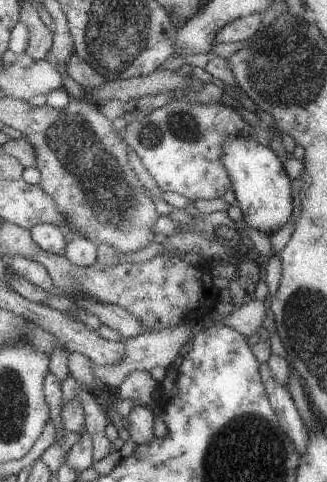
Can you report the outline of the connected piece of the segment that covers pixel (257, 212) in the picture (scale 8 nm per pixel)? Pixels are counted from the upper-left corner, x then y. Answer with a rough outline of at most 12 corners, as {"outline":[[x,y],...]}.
{"outline":[[251,137],[222,161],[243,220],[271,235],[293,220],[283,159]]}

